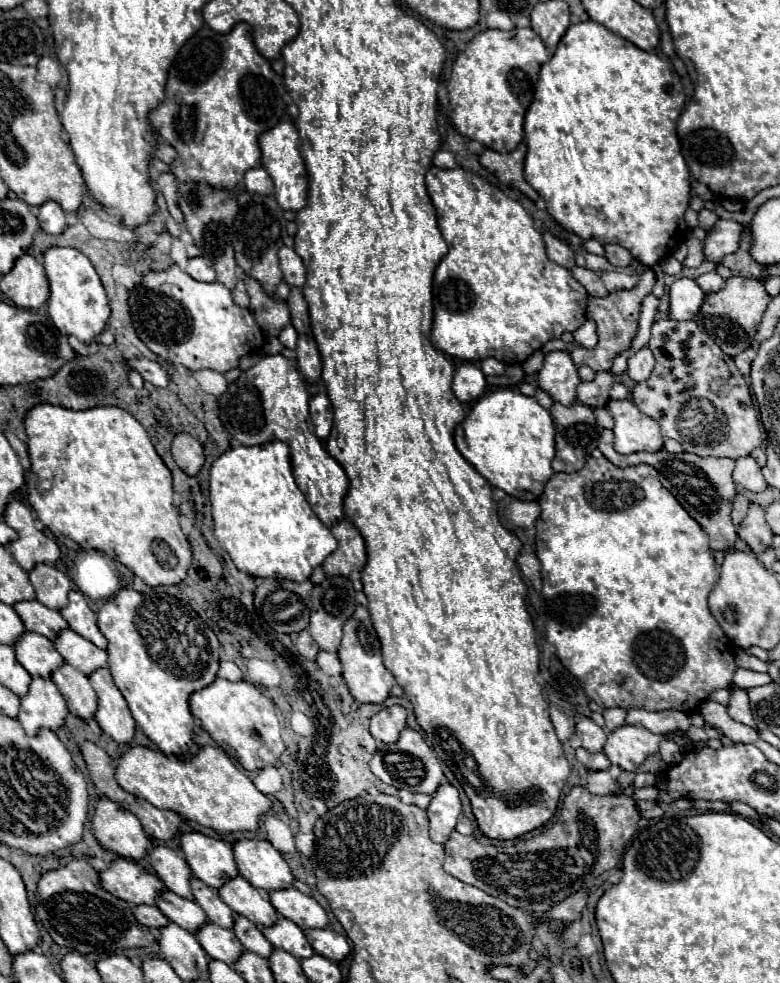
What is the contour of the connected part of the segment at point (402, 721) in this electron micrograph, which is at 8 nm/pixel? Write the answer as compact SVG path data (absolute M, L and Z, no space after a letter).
M402 706L382 708L370 718L370 734L386 744L396 742L400 730L406 726L406 710Z

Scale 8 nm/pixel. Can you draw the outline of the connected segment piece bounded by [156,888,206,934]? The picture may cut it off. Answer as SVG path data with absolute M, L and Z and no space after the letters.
M166 888L156 896L156 906L168 920L176 922L178 926L184 926L184 930L192 934L206 922L204 910L194 900L182 898Z

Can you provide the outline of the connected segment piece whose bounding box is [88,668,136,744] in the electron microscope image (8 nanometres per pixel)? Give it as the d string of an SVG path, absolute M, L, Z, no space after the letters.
M98 668L90 676L90 684L98 694L98 708L96 708L96 722L100 728L114 738L118 744L130 744L134 736L136 722L128 710L128 704L120 690L116 688L110 670Z

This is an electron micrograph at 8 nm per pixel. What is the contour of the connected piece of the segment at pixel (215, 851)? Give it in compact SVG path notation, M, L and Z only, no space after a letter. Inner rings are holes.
M186 832L180 838L180 850L184 852L192 874L206 886L218 888L228 882L228 878L238 876L230 842L200 832Z

